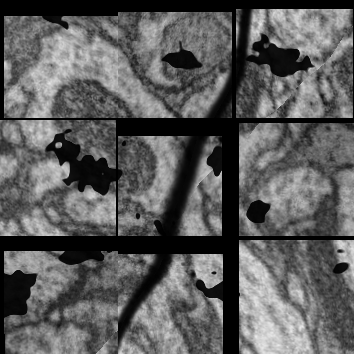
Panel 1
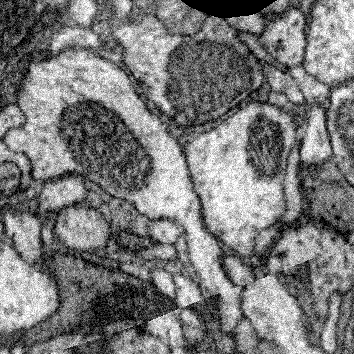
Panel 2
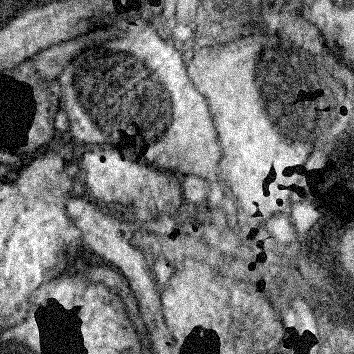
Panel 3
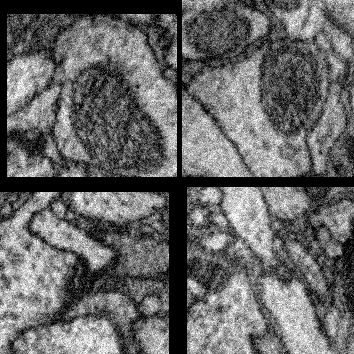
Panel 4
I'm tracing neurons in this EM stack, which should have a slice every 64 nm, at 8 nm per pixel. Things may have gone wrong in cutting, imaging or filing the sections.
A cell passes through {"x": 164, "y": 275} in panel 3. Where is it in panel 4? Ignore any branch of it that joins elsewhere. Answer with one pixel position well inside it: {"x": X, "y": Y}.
{"x": 193, "y": 286}

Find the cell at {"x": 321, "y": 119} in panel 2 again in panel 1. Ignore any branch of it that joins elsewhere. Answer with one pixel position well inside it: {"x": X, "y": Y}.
{"x": 310, "y": 106}

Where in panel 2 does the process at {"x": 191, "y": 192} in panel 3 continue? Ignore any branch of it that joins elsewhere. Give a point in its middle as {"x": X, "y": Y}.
{"x": 164, "y": 232}

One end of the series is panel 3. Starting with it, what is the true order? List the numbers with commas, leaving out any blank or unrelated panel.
3, 4, 1, 2

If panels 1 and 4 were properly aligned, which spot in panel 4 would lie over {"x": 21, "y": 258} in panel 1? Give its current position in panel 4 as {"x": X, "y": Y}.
{"x": 16, "y": 251}

